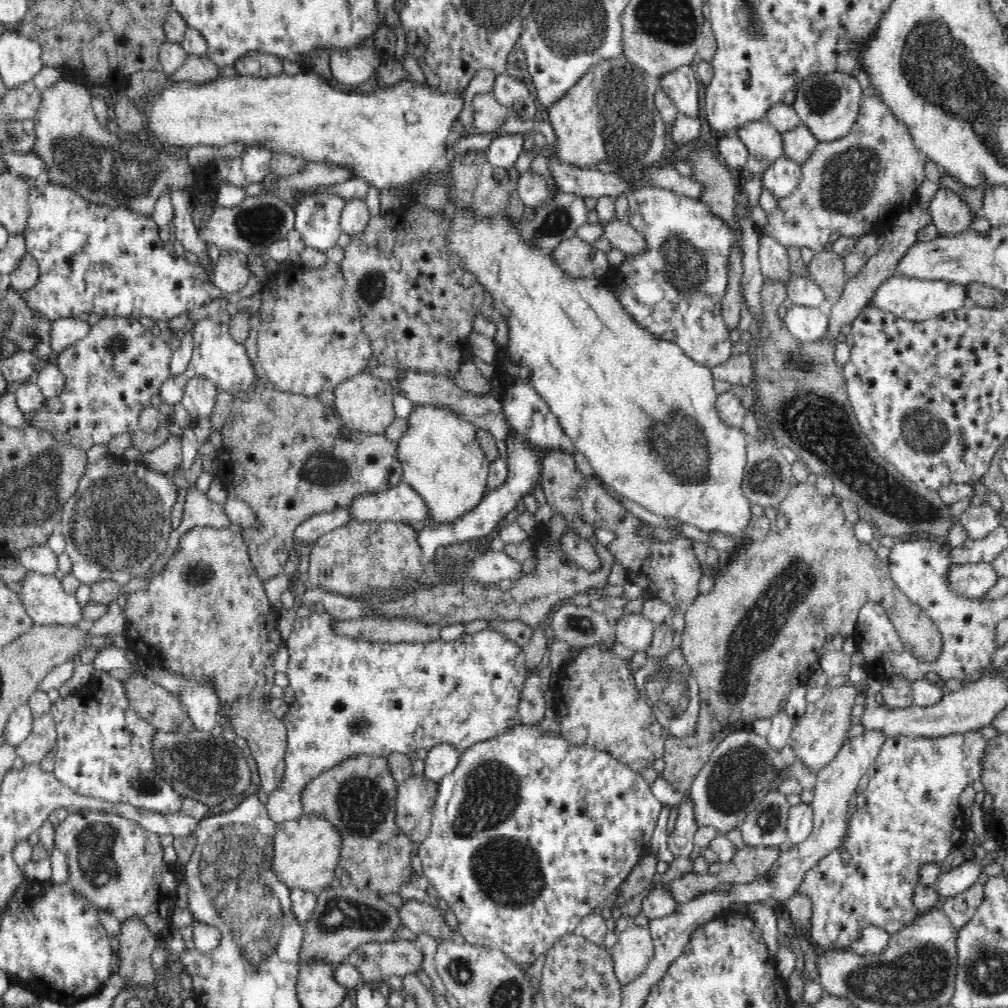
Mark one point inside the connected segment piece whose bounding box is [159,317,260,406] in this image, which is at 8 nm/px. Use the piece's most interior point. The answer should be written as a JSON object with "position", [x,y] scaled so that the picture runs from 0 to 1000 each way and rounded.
{"position":[214,353]}

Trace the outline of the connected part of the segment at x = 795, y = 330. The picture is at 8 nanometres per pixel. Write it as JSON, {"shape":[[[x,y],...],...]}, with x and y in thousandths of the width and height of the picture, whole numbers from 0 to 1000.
{"shape":[[[790,302],[782,306],[777,319],[786,336],[794,342],[815,336],[821,325],[820,315],[812,305],[805,306]]]}

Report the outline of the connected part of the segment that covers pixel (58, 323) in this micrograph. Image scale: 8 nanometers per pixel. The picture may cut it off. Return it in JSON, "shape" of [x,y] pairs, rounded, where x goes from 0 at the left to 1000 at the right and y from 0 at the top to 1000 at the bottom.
{"shape":[[[63,315],[52,319],[50,323],[50,346],[54,352],[63,350],[71,341],[77,339],[87,331],[87,319],[75,315]]]}

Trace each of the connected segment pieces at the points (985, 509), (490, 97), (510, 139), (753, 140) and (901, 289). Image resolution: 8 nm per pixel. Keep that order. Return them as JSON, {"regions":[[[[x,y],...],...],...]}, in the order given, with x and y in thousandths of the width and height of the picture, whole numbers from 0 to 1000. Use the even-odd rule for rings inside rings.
{"regions":[[[[962,502],[950,518],[958,528],[959,536],[974,536],[992,522],[992,511],[985,502]]],[[[490,92],[472,93],[467,101],[469,120],[464,128],[460,128],[459,135],[484,133],[502,119],[503,108],[491,98]]],[[[524,132],[512,133],[512,135],[498,133],[490,137],[479,150],[481,160],[488,165],[506,169],[520,149],[520,135],[524,135]]],[[[752,119],[735,124],[731,133],[742,146],[740,169],[748,174],[756,173],[779,154],[775,131],[762,120]]],[[[890,273],[878,278],[869,288],[863,298],[876,309],[884,310],[890,315],[901,316],[905,319],[915,319],[931,314],[937,311],[955,306],[962,302],[959,284],[940,279],[914,277],[901,273]]]]}

